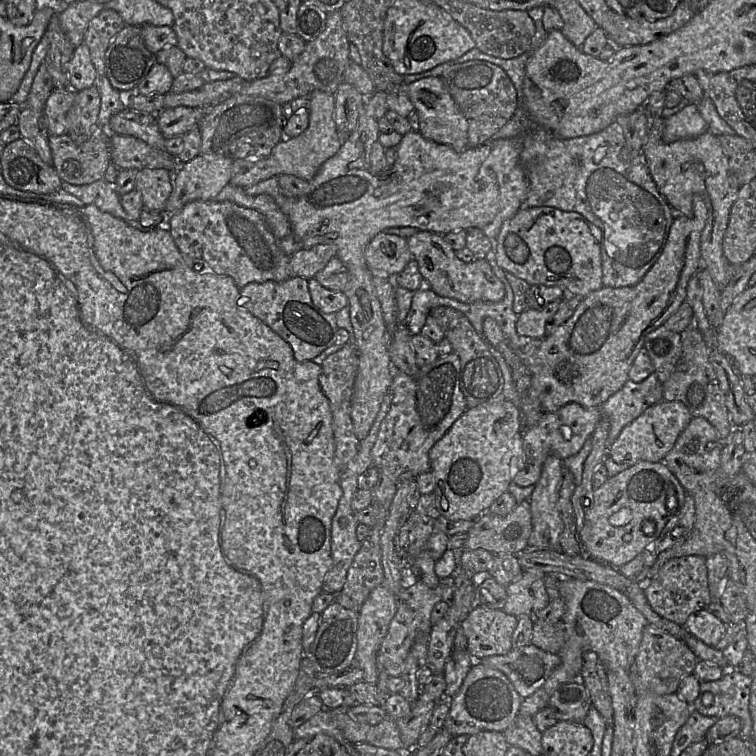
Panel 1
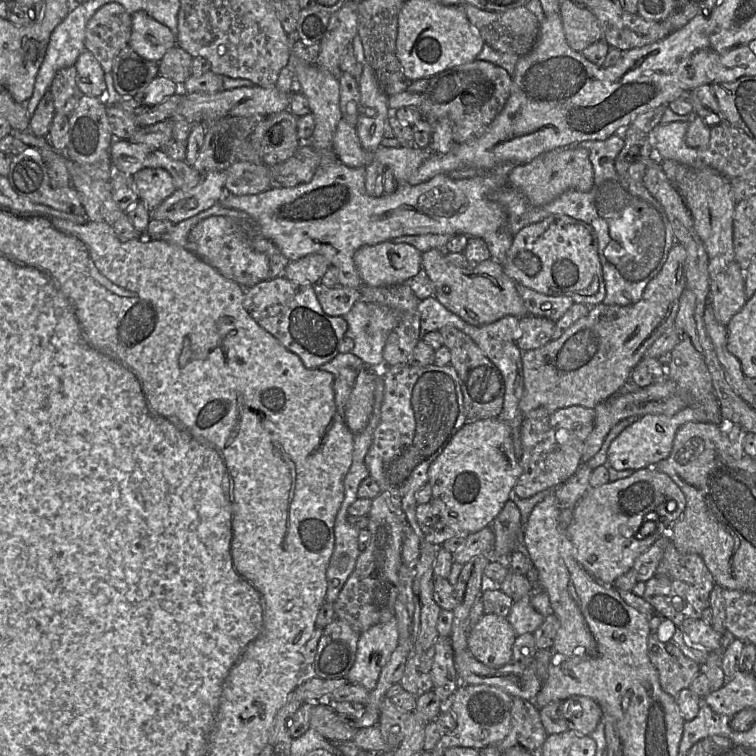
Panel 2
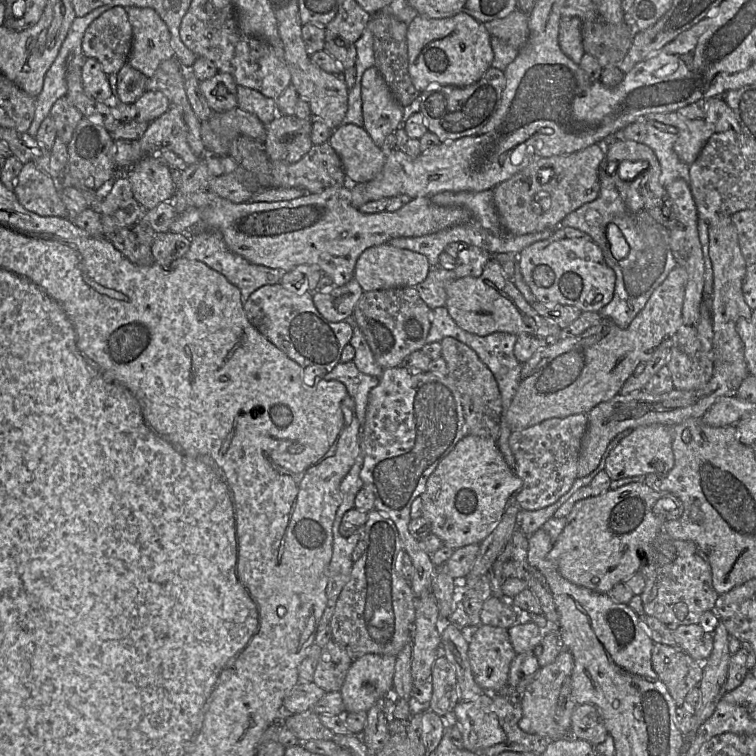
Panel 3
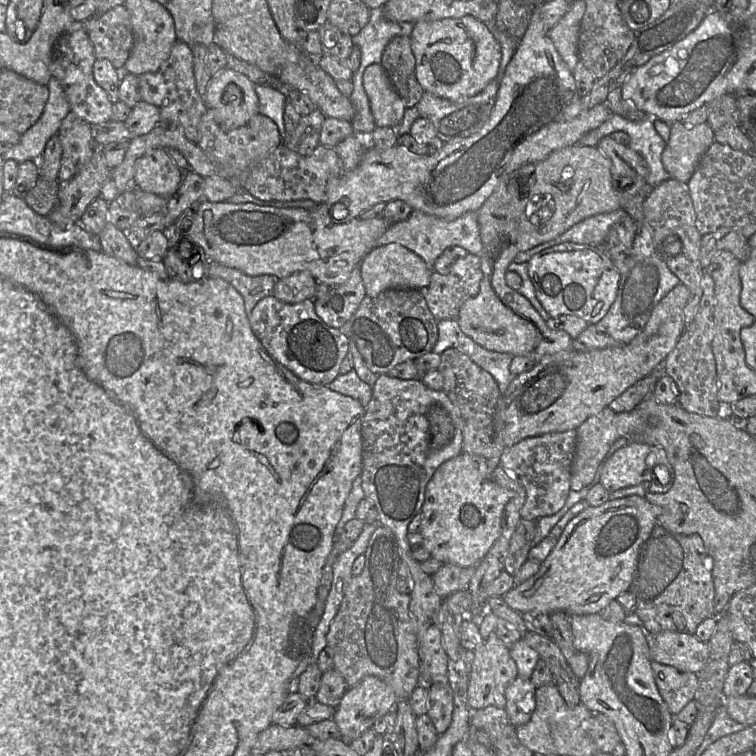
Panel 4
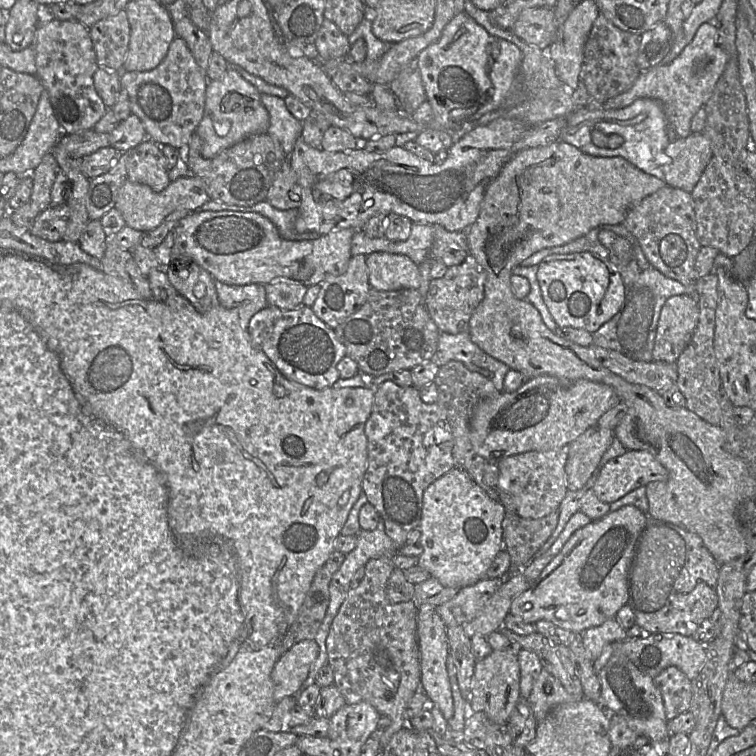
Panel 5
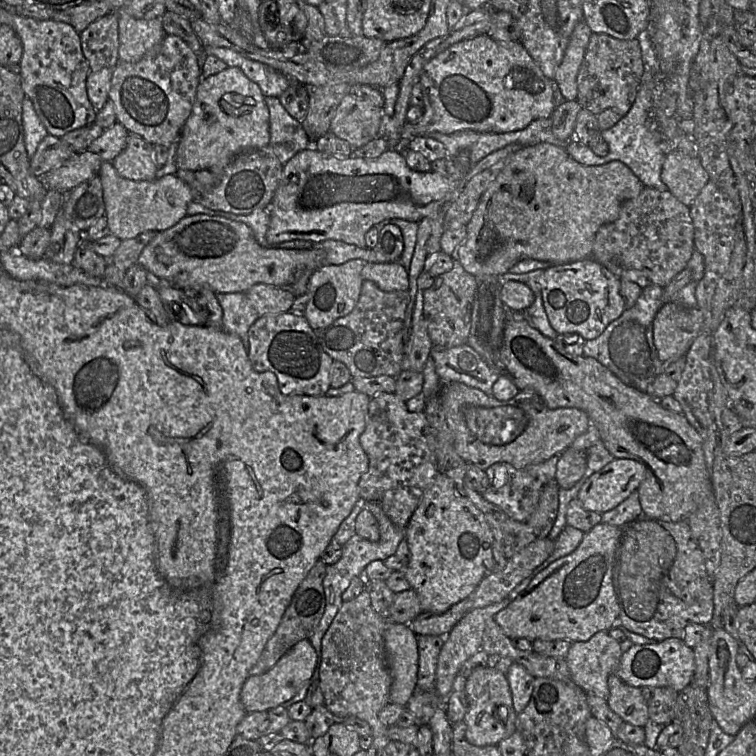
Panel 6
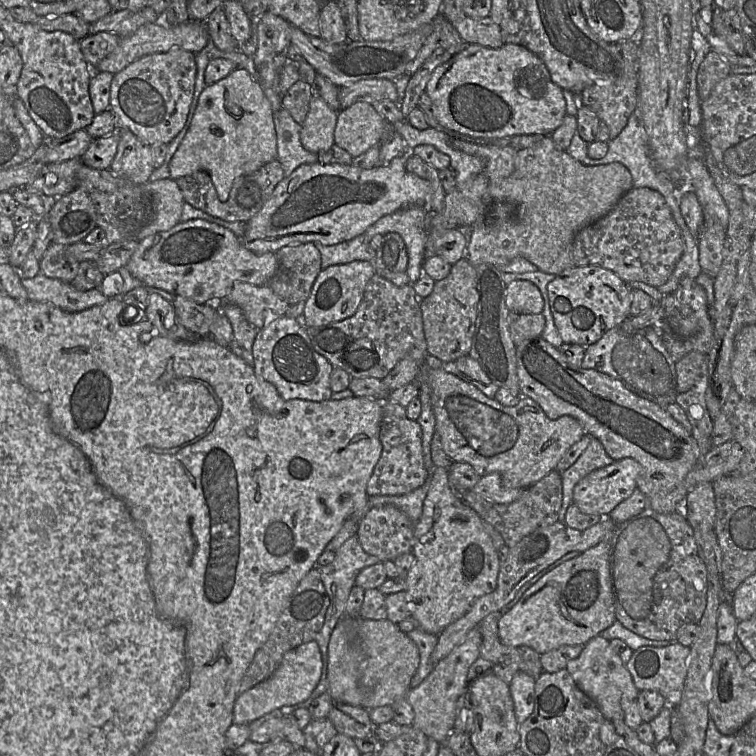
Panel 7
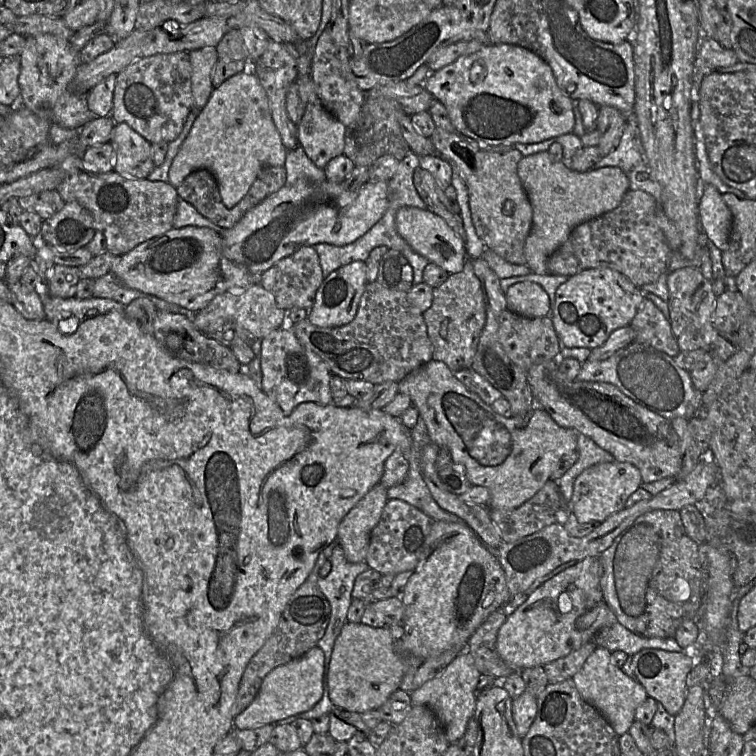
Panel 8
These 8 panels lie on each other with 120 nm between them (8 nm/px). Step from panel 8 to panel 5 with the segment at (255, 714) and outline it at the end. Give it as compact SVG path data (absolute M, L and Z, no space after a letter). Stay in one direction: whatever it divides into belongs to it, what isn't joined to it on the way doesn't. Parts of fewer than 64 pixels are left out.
M303 640L277 660L271 672L276 702L287 696L299 695L318 653L319 646L314 640Z

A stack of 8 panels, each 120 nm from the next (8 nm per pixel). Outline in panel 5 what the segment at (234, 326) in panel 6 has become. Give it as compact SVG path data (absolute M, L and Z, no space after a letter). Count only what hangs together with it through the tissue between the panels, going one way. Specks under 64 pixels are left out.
M214 281L220 305L238 310L240 325L248 330L251 318L267 306L265 285L228 285Z

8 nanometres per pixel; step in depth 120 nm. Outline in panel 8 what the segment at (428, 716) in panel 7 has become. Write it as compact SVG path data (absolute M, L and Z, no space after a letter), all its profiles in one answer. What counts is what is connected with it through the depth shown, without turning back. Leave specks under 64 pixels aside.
M467 647L467 651L457 654L434 678L409 693L411 704L428 707L442 725L449 743L455 743L462 738L468 721L474 715L479 679L480 672Z

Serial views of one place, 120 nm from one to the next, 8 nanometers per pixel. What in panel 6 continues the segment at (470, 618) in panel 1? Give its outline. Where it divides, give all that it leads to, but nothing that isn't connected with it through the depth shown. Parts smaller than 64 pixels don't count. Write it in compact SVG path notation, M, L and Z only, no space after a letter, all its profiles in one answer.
M488 666L473 669L466 681L467 712L463 722L466 724L466 739L475 746L498 746L499 742L511 736L516 731L517 713L513 707L512 694L506 674Z

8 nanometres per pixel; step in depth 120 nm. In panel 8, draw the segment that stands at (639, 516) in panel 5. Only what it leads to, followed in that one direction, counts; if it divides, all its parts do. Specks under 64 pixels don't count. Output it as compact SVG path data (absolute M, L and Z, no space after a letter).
M587 557L558 573L519 606L500 627L496 650L501 659L516 671L544 666L565 657L593 641L595 633L576 627L578 618L604 602L601 589L603 566L599 557Z

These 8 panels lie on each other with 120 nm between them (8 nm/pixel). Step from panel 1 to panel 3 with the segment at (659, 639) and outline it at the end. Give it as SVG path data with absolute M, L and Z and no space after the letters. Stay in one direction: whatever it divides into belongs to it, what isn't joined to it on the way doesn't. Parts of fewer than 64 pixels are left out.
M661 643L653 644L651 661L676 706L683 705L686 695L701 681L703 663L697 662L679 648Z

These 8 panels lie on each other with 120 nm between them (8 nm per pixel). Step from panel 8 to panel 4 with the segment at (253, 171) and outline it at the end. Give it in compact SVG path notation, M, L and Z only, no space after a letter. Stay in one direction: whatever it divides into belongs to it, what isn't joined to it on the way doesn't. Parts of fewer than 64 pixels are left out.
M229 68L210 79L204 101L207 110L212 111L216 123L224 130L233 130L244 126L254 115L259 113L259 100L255 84L245 75Z

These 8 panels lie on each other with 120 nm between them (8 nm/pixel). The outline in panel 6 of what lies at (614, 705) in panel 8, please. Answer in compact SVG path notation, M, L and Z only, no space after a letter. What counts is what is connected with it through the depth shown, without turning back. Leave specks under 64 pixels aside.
M599 631L589 640L572 642L566 663L572 681L586 692L607 700L608 677L616 674L622 651L608 631Z

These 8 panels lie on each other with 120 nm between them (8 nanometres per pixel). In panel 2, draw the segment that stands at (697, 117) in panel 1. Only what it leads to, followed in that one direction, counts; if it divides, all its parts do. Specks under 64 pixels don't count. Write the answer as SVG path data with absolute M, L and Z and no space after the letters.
M688 121L668 124L659 123L649 133L649 139L658 160L674 160L688 166L694 166L697 149L685 143Z

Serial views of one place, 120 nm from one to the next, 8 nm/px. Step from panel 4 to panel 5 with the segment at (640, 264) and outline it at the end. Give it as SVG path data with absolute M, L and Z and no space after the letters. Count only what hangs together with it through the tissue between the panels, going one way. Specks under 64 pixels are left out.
M652 266L641 270L637 278L625 286L625 299L619 311L592 333L593 344L615 350L635 360L653 361L654 339L661 308L668 298L681 294L688 292L679 281L666 277Z

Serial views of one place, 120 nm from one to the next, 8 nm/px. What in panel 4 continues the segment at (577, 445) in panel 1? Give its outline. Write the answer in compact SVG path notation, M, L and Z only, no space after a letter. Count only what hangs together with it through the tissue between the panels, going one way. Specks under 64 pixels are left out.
M576 430L549 433L525 438L502 451L499 466L511 473L526 493L520 511L522 519L538 520L555 514L563 507L571 490L571 466L576 438Z

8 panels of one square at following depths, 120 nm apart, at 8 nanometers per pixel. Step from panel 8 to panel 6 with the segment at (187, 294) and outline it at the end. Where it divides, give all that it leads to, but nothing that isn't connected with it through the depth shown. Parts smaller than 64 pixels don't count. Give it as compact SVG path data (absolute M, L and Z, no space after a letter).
M207 214L186 215L174 226L157 233L153 240L144 247L137 263L161 281L166 281L178 289L207 288L214 293L246 292L256 284L288 287L301 271L316 270L326 265L325 251L321 249L263 247L256 241L253 231L245 223Z

